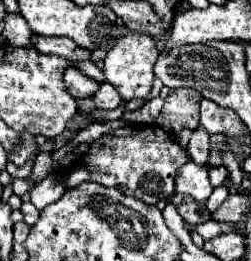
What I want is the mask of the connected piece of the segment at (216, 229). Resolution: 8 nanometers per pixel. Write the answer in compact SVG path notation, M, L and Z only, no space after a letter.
M211 219L211 221L207 221L207 223L201 223L201 225L185 225L189 231L197 231L203 239L211 239L211 237L215 237L215 235L221 235L221 233L225 233L225 231L233 231L235 229L235 225L233 223L221 223L221 221L215 221L215 219Z

